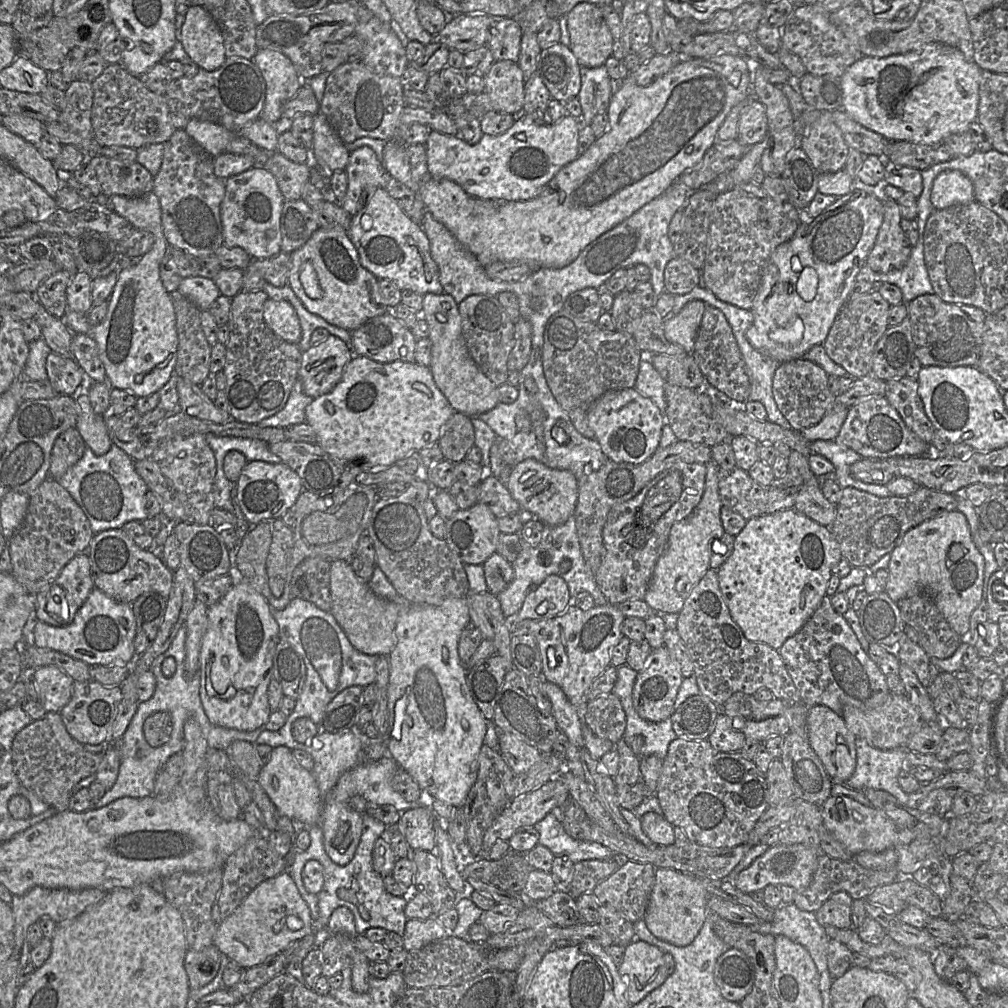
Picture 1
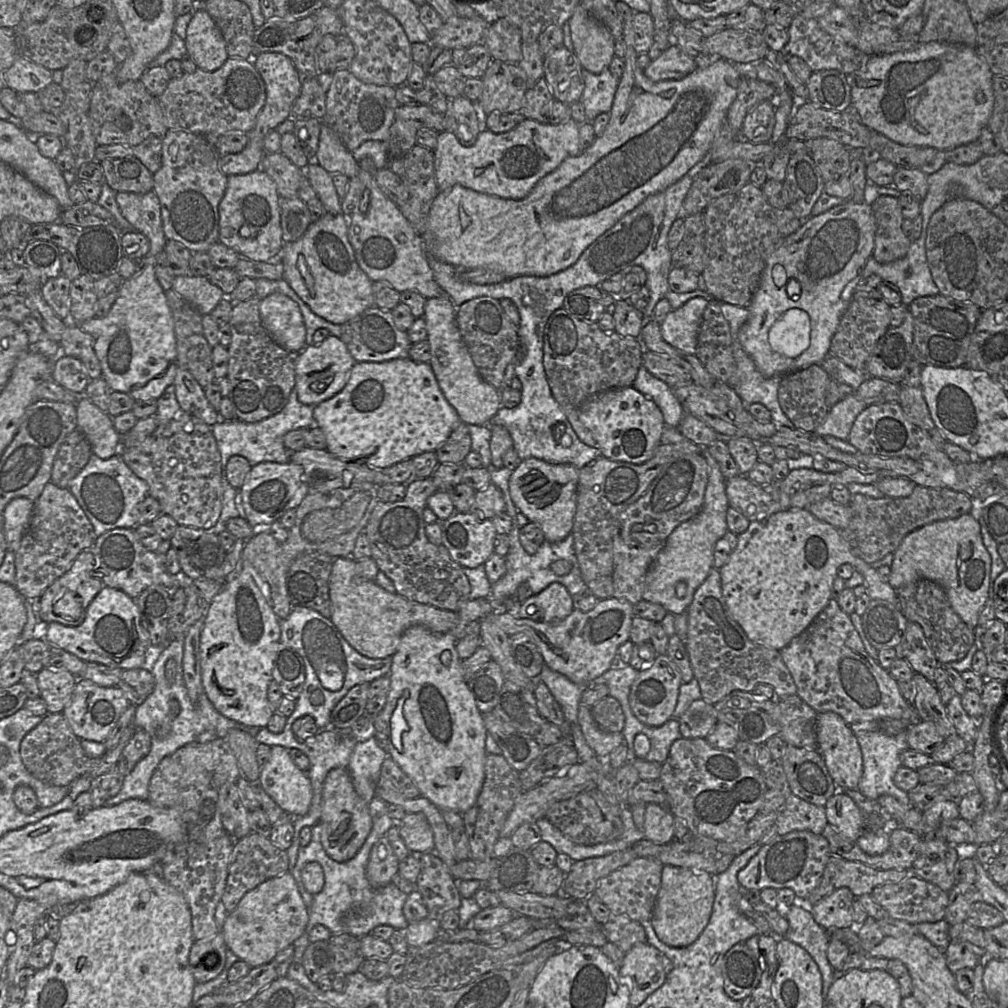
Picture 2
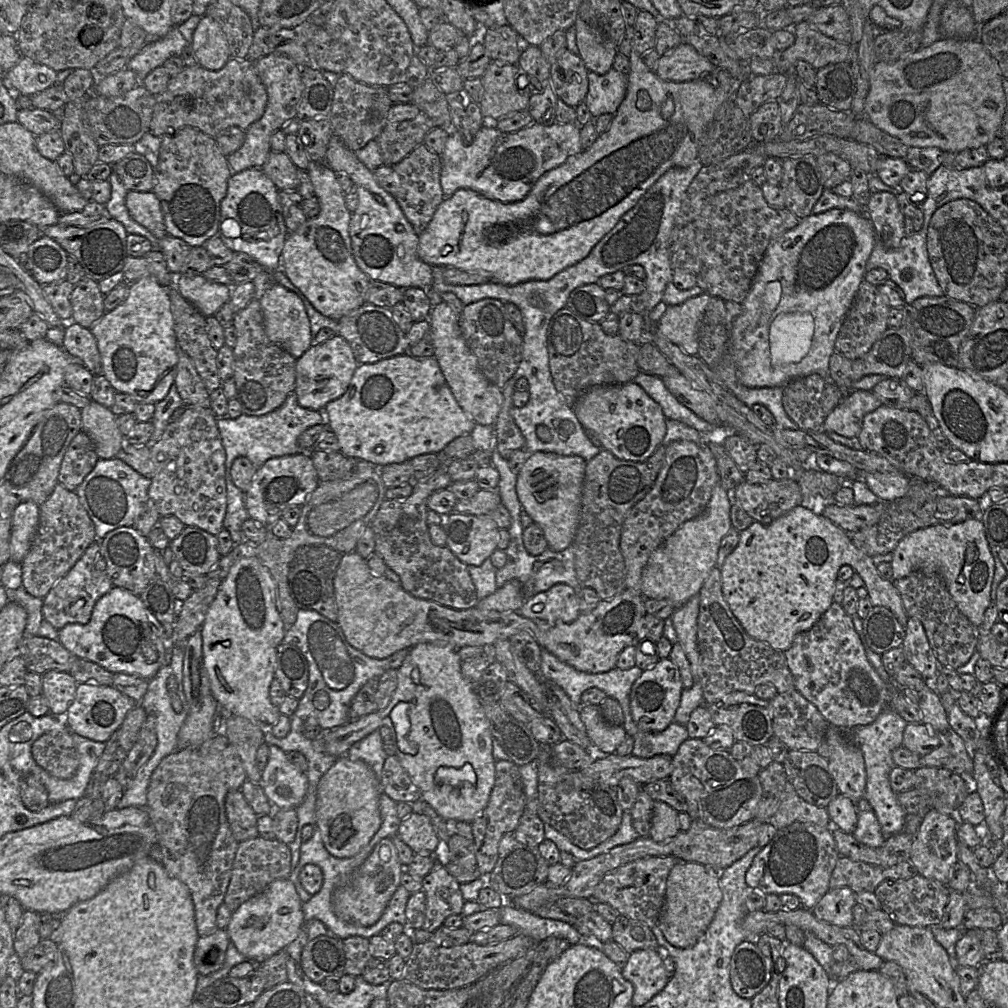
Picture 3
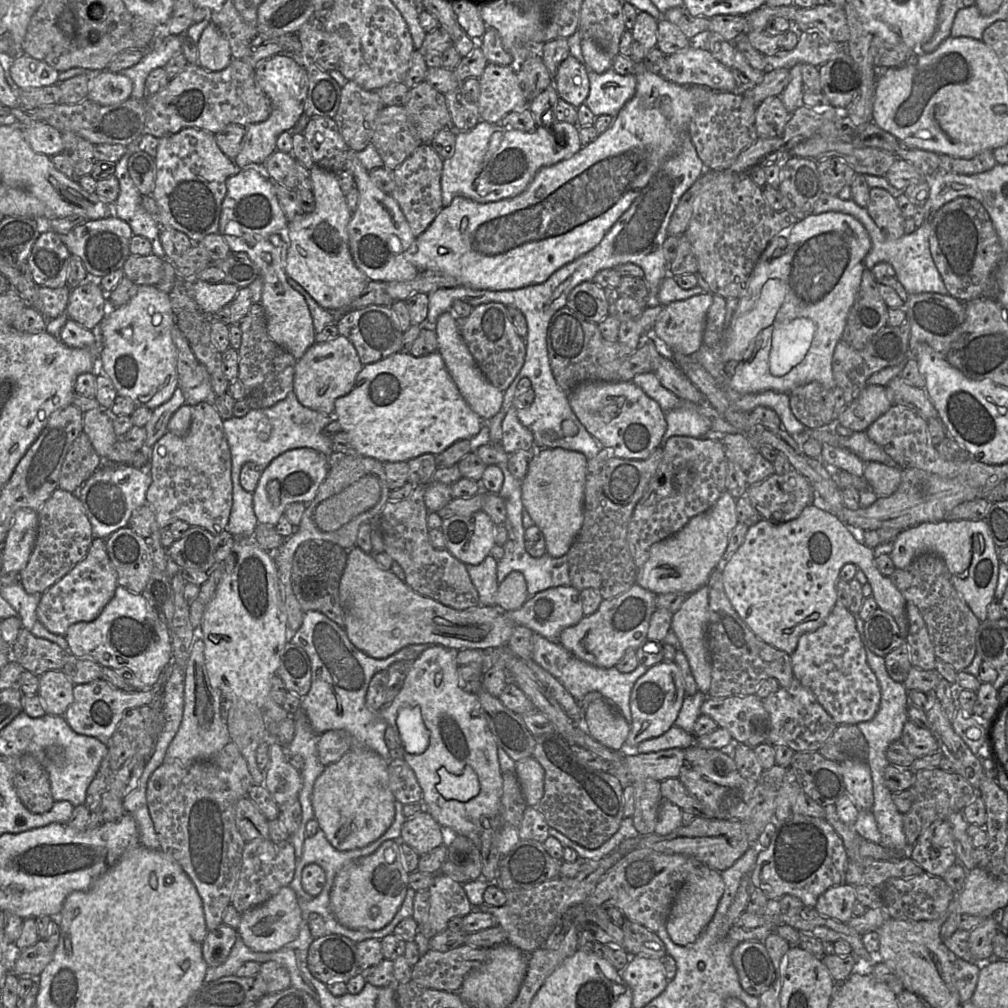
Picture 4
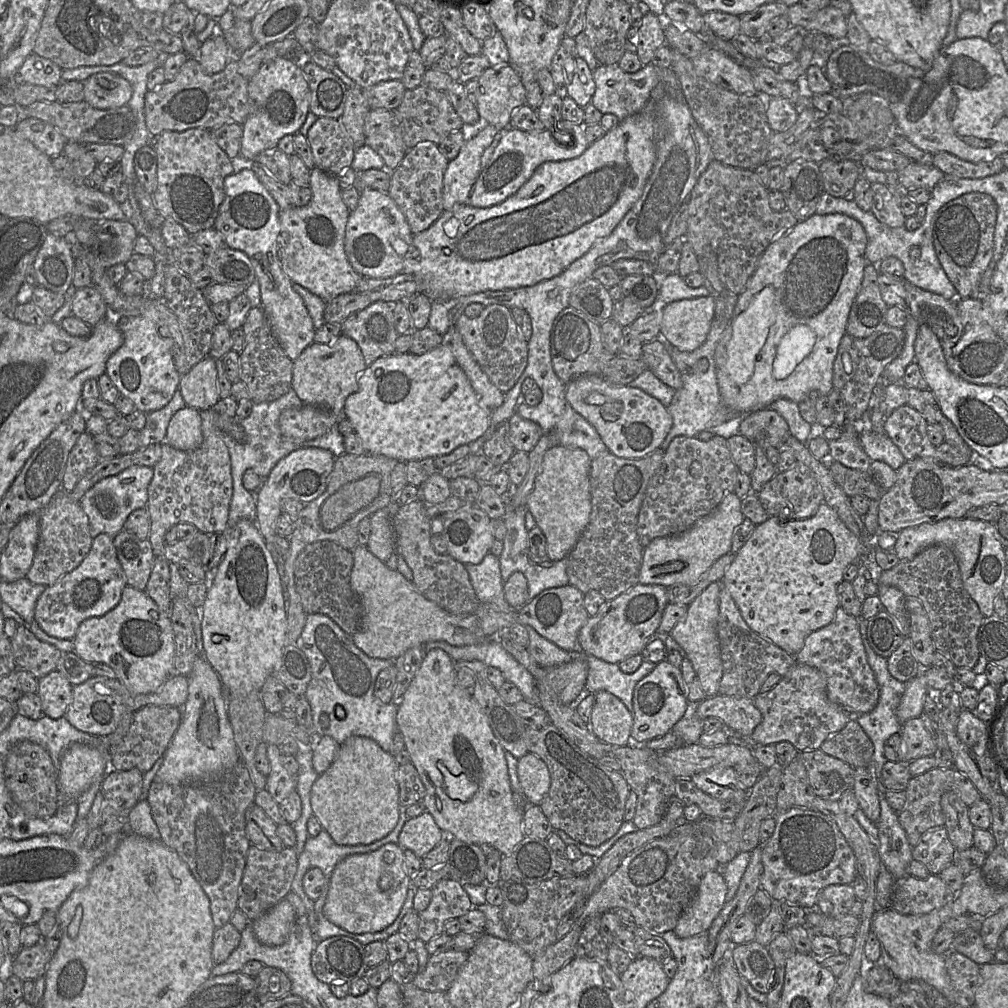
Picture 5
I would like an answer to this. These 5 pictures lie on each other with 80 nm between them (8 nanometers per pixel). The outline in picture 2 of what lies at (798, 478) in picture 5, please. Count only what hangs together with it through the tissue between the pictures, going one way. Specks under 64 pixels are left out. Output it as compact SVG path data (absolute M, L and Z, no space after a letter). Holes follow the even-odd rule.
M739 474L725 481L725 492L729 506L742 513L750 522L764 521L771 515L790 509L790 498L781 491L780 481L768 484L757 484L748 479L747 475Z

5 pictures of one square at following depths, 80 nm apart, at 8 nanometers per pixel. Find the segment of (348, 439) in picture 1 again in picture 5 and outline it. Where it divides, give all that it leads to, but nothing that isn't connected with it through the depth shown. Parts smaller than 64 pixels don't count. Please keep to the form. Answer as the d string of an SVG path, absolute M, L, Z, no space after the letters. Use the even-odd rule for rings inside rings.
M441 344L422 355L414 355L410 352L404 354L398 354L395 352L390 356L384 356L377 359L370 366L366 367L362 375L359 377L358 390L347 398L344 406L344 416L350 421L353 429L360 437L366 454L384 456L398 460L399 462L435 458L447 455L459 446L469 445L486 433L490 426L491 414L492 411L480 406L480 400L471 386L467 375L457 363L452 349L447 344Z

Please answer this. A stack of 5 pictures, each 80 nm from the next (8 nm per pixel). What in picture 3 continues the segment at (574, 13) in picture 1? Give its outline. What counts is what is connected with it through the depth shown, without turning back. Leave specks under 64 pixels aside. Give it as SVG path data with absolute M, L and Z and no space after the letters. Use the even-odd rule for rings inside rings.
M579 17L573 27L576 29L579 56L587 70L598 75L606 74L612 68L617 55L617 46L606 35L589 26Z

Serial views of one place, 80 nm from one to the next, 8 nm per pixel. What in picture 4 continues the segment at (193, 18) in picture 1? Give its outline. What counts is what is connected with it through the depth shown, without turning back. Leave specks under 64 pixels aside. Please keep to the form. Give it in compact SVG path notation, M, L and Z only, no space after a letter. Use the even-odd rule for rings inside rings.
M210 22L196 43L198 64L208 71L221 71L231 60L229 43L215 24Z

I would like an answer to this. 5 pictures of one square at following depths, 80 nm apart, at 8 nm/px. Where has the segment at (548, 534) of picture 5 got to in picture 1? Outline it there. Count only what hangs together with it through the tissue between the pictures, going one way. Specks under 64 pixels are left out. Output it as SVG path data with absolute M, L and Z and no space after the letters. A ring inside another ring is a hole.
M526 459L509 469L505 485L513 499L521 506L521 511L531 514L544 525L558 526L574 515L578 496L578 482L574 474L569 470L550 468L535 459Z

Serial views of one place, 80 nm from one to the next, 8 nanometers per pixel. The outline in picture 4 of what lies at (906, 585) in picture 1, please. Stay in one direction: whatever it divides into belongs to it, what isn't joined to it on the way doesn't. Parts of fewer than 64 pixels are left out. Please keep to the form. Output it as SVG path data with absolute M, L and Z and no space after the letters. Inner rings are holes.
M942 520L923 522L900 531L889 555L895 569L905 568L923 553L941 556L951 574L954 588L982 622L987 619L988 605L995 599L1000 564L998 550L984 520Z

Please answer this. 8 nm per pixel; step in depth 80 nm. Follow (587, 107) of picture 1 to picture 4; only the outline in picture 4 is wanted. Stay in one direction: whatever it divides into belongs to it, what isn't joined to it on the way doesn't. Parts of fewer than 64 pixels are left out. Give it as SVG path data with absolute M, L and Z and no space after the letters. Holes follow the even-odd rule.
M612 67L602 74L588 70L589 93L585 100L586 106L597 117L600 115L610 115L615 117L620 109L628 102L636 92L635 74L620 75Z

